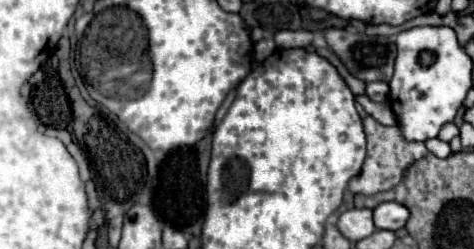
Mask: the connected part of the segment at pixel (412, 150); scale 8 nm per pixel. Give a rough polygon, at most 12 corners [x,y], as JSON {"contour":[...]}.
{"contour":[[363,119],[367,159],[349,191],[375,195],[399,185],[429,153],[397,125]]}

